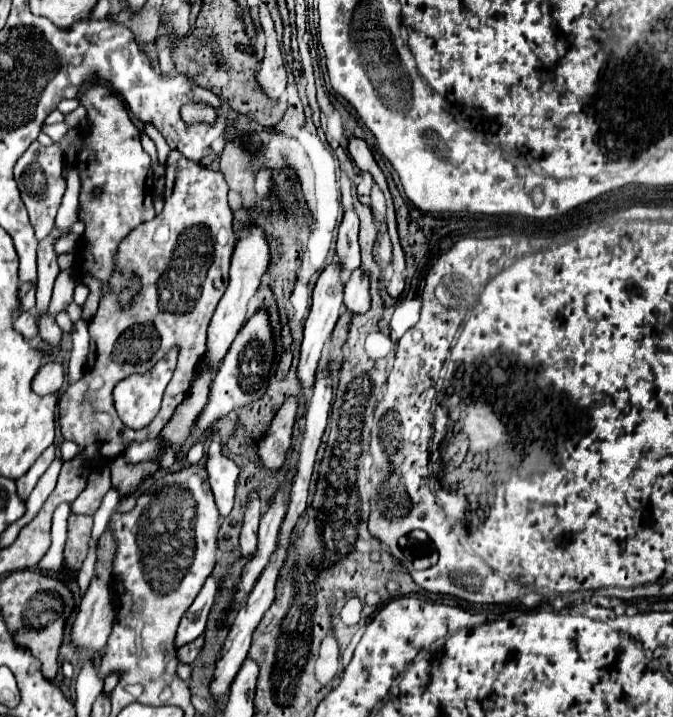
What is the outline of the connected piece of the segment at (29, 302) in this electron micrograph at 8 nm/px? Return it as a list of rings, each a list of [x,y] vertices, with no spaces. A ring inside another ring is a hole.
[[[21,283],[19,285],[19,301],[21,301],[21,311],[33,309],[35,307],[35,285]]]

